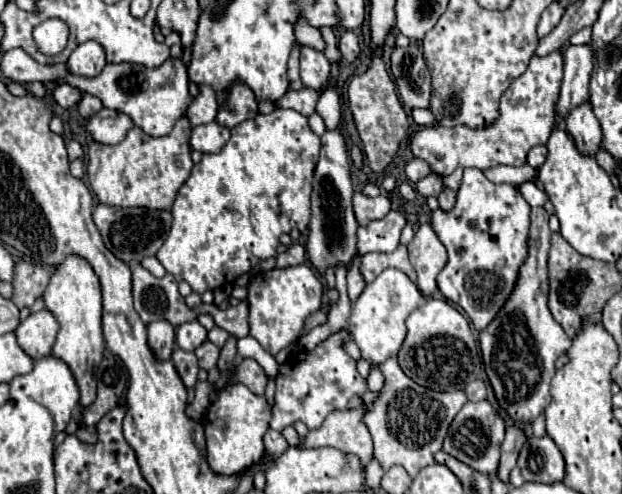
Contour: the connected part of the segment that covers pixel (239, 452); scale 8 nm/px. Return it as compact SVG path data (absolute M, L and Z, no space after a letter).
M231 382L219 390L217 400L207 408L203 418L207 438L207 462L217 474L241 474L259 462L263 454L263 434L269 430L271 408L263 396L251 394L241 382Z

